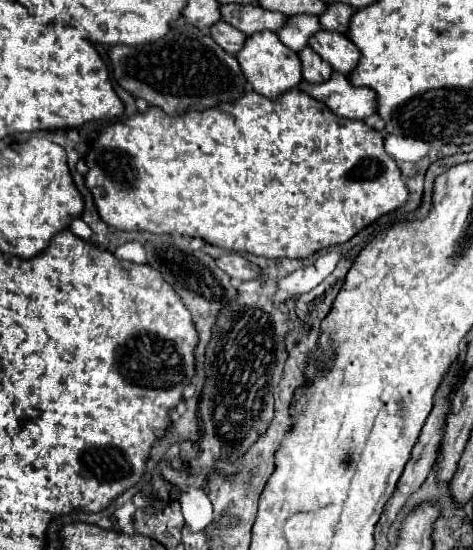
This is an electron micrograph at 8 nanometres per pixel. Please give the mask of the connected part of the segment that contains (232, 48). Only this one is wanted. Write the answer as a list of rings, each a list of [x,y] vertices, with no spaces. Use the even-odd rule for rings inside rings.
[[[222,20],[210,26],[210,36],[228,54],[236,54],[240,50],[242,42],[246,40],[246,36],[240,30],[234,30],[234,26],[226,26],[226,22],[222,22]]]

